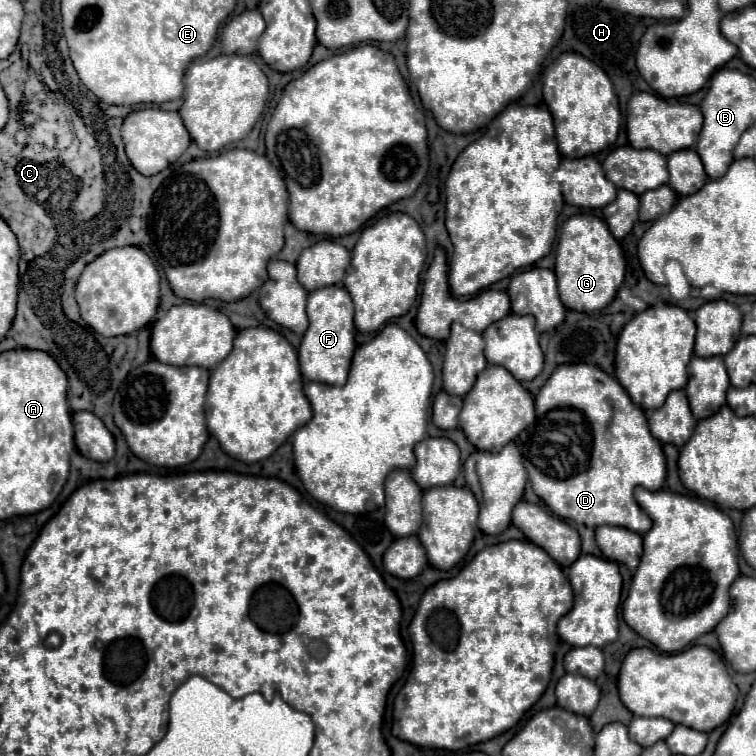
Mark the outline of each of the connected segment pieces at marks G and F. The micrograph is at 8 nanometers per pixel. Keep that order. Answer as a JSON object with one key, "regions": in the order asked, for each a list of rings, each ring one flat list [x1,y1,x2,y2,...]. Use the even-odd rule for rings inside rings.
{"regions":[[[589,213,573,215,563,223,557,243,554,272,563,305,573,311,591,313,607,307,615,299,617,289,623,285,625,259,617,239,609,233,603,219]],[[323,287,311,291,307,297,307,317,309,329,305,331,299,345,299,365,301,375,307,381,343,385,347,381,347,371,355,351,355,325,353,325,353,301,345,287]]]}

